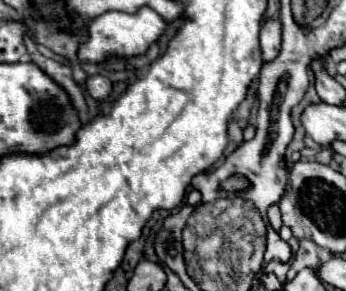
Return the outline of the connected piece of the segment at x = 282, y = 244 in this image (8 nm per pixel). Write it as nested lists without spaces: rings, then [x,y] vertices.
[[[269,223],[267,224],[266,234],[266,250],[265,250],[265,262],[271,262],[271,260],[281,260],[281,262],[287,262],[291,258],[291,248],[289,244],[277,234],[273,232]]]

